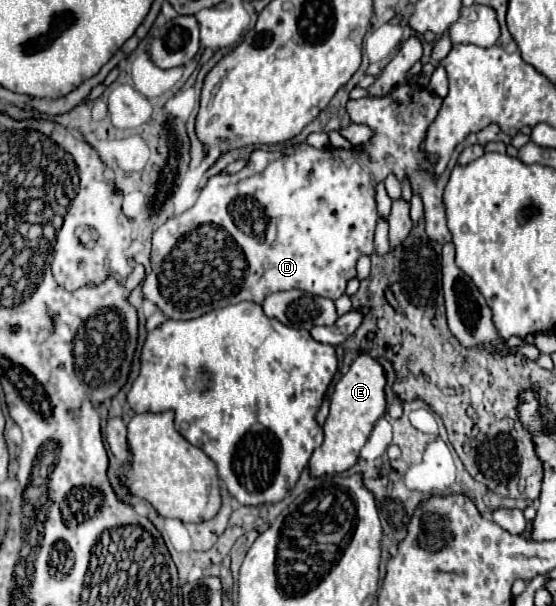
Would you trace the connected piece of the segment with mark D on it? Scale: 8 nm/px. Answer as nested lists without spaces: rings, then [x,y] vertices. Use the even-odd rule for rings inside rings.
[[[402,83],[398,87],[394,87],[386,97],[382,99],[372,99],[372,97],[364,97],[358,101],[348,101],[346,111],[352,119],[352,123],[364,123],[368,127],[372,127],[376,131],[376,135],[372,137],[372,141],[368,145],[356,147],[352,151],[344,151],[344,149],[314,149],[310,145],[298,145],[296,149],[288,149],[284,151],[286,155],[282,155],[280,159],[276,159],[276,153],[270,151],[262,151],[256,149],[248,161],[248,165],[238,173],[238,175],[216,175],[212,177],[206,187],[200,191],[198,201],[194,203],[194,207],[190,207],[186,213],[176,215],[172,219],[168,219],[162,227],[158,227],[152,235],[152,255],[150,255],[150,263],[152,263],[152,271],[150,275],[146,275],[144,283],[142,283],[142,293],[144,299],[152,301],[154,305],[158,305],[158,309],[168,317],[168,319],[196,319],[204,313],[210,313],[214,309],[220,307],[228,307],[232,303],[240,303],[240,301],[252,301],[252,303],[262,303],[266,295],[276,293],[276,291],[288,291],[288,289],[304,289],[308,293],[320,295],[320,297],[328,297],[332,301],[336,301],[338,297],[344,295],[346,291],[346,283],[350,279],[356,277],[356,261],[360,255],[372,255],[374,253],[374,229],[376,229],[376,219],[378,219],[378,211],[376,211],[376,201],[374,201],[374,187],[378,181],[382,181],[388,173],[394,173],[398,179],[402,179],[404,175],[410,177],[412,189],[414,193],[422,195],[424,201],[424,217],[426,217],[426,233],[428,237],[432,237],[438,243],[448,243],[448,225],[446,225],[446,209],[444,209],[443,193],[448,183],[448,175],[446,171],[438,177],[438,181],[434,179],[434,171],[432,171],[432,161],[428,159],[428,153],[422,149],[422,143],[426,141],[428,129],[432,125],[432,121],[438,117],[438,111],[442,107],[442,99],[438,95],[430,95],[428,89],[420,87],[420,85],[410,85],[410,83]]]

